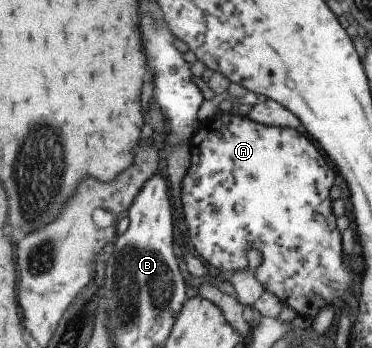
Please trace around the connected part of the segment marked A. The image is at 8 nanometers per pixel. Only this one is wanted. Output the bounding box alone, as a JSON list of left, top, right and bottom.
[180,111,354,321]

